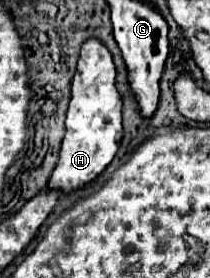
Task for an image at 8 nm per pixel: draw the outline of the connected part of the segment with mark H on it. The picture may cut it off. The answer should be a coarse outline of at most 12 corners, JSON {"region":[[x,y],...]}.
{"region":[[86,39],[50,189],[96,179],[122,139],[102,41]]}

